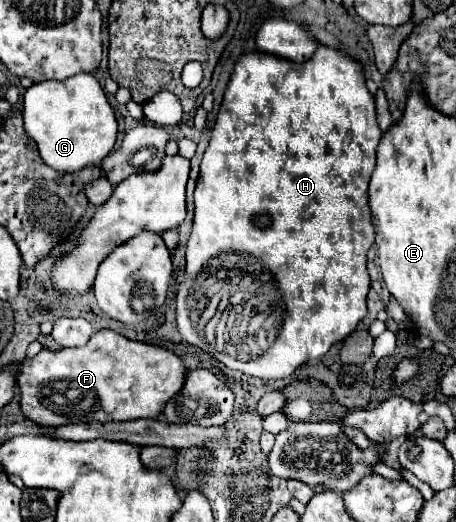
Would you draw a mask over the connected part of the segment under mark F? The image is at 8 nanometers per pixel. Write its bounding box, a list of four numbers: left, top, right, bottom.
[18,330,188,426]

